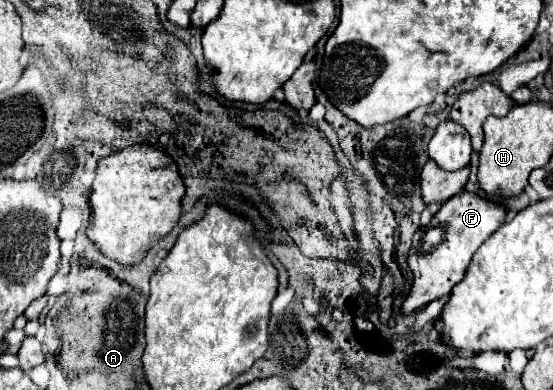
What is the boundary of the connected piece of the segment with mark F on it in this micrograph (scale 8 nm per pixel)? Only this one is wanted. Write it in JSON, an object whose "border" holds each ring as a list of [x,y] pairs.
{"border":[[[463,190],[463,192],[455,194],[453,198],[449,198],[447,202],[443,202],[441,210],[429,222],[429,228],[441,228],[445,232],[441,244],[435,246],[427,254],[411,254],[417,250],[425,228],[421,230],[421,234],[413,236],[413,244],[407,254],[407,264],[409,264],[409,270],[413,272],[413,284],[411,284],[411,290],[405,296],[403,304],[399,306],[399,312],[411,314],[429,302],[447,296],[451,292],[451,288],[463,280],[465,270],[469,268],[469,262],[471,262],[475,250],[485,242],[485,238],[489,238],[499,226],[503,226],[505,214],[507,212],[503,206],[483,200],[477,194],[467,192],[467,190]]]}

